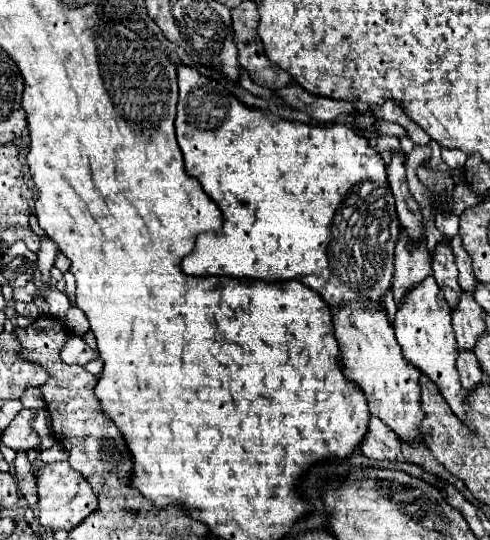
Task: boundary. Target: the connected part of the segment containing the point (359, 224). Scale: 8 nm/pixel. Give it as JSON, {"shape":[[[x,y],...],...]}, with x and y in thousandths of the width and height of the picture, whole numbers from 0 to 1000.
{"shape":[[[373,115],[361,119],[361,144],[365,193],[357,241],[382,322],[410,337],[459,404],[451,430],[418,430],[402,441],[398,463],[373,478],[369,500],[398,511],[447,507],[549,522],[606,515],[647,537],[676,570],[724,556],[778,556],[798,530],[814,404],[806,396],[786,300],[773,281],[753,270],[753,259],[716,233],[688,226],[676,233],[635,233],[590,222],[553,226],[533,200],[500,196],[455,156],[406,137],[398,122]]]}

